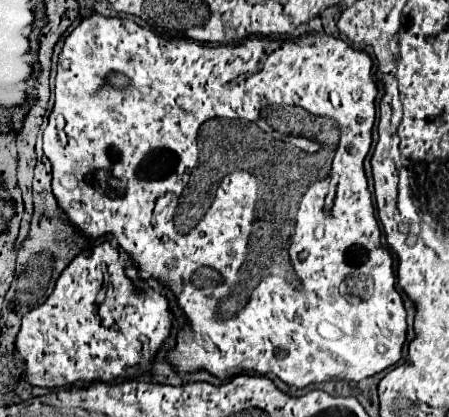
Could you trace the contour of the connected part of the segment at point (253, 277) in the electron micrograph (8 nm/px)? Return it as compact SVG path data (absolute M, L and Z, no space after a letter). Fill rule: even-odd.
M89 16L67 36L57 60L57 78L55 78L53 116L59 114L59 146L57 144L43 146L45 156L53 164L53 194L57 196L59 206L67 212L67 218L77 230L85 232L91 238L97 238L101 234L113 234L117 242L121 244L121 248L133 256L133 262L139 266L139 276L143 280L149 280L151 276L159 278L165 286L169 286L175 292L181 310L187 314L191 322L189 330L193 332L191 343L185 342L184 332L180 332L175 350L167 356L167 360L175 366L175 370L195 372L203 368L203 370L209 370L213 376L225 380L241 372L259 374L259 368L267 368L263 376L275 374L285 384L303 388L311 382L325 382L331 378L359 382L399 362L401 348L405 342L405 332L407 332L407 322L405 322L407 314L403 308L401 294L395 288L393 258L387 248L381 248L381 230L375 220L371 194L367 190L367 176L363 170L363 160L371 146L371 128L375 122L377 86L371 76L371 68L373 68L373 62L369 54L327 34L307 34L295 40L269 40L269 38L251 40L249 38L243 44L235 44L235 46L231 44L205 46L205 44L195 44L195 42L185 42L185 40L165 40L165 38L161 40L149 28L143 28L127 18ZM113 70L123 72L127 78L131 78L131 84L125 90L117 90L109 86L107 82L103 86L105 76ZM211 118L233 120L233 130L227 130L227 134L225 130L215 130L215 134L219 136L215 136L215 150L211 148L209 152L213 154L209 160L231 160L231 164L239 164L239 168L235 168L235 172L227 172L227 176L211 176L211 172L203 172L203 168L199 168L199 130ZM71 166L77 166L77 178L79 178L79 186L73 186L75 200L65 198L65 194L69 194L71 190L69 182L73 180L69 178L73 176ZM329 186L335 186L335 200L333 200L331 212L323 212L323 200L329 192ZM167 192L173 194L171 202L157 216L153 216L157 198L165 196ZM317 228L323 228L321 238L315 238L313 234L317 232Z

